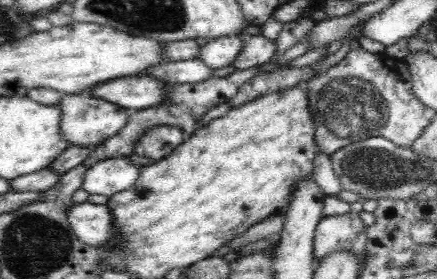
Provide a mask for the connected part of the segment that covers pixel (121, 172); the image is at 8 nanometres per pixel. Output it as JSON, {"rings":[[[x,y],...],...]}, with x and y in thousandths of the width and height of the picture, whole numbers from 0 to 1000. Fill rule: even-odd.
{"rings":[[[293,559],[231,570],[197,609],[188,674],[204,695],[254,703],[295,677],[323,631],[323,595],[304,591]]]}

